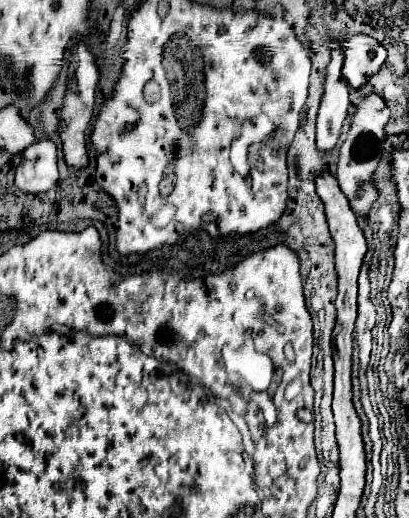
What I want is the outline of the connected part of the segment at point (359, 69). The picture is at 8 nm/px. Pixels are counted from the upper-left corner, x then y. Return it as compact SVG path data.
M358 34L358 36L350 36L344 46L348 46L344 50L344 66L342 66L342 80L358 90L366 84L366 80L370 76L374 76L386 60L386 50L384 46L380 46L374 38Z

